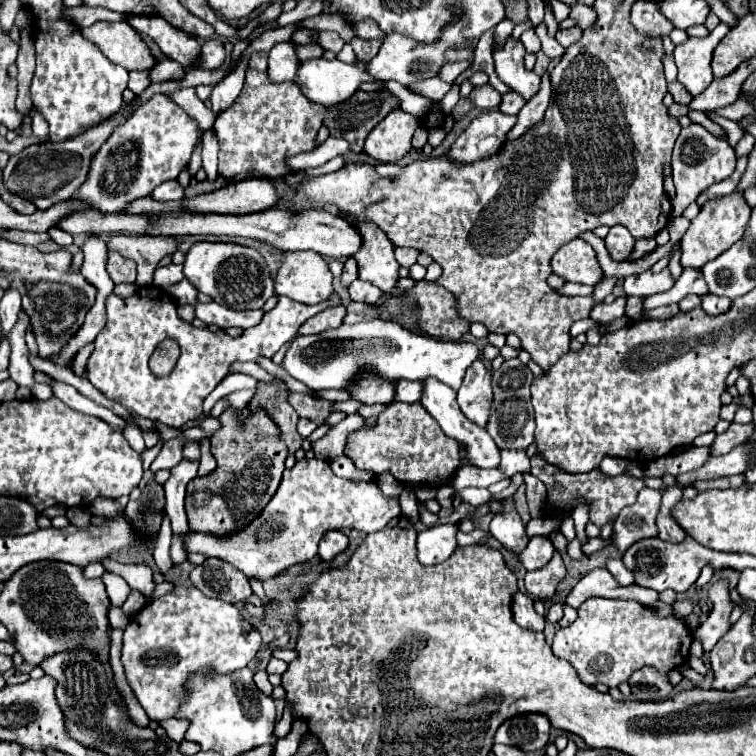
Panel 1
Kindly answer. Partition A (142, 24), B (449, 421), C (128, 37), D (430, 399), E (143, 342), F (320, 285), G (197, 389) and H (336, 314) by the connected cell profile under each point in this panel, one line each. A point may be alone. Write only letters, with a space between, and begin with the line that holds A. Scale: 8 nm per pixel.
A
B D
C
E G
F
H

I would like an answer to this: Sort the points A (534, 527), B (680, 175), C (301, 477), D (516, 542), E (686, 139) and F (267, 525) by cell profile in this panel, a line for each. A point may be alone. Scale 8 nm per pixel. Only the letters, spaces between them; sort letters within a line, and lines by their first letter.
A
B E
C F
D

